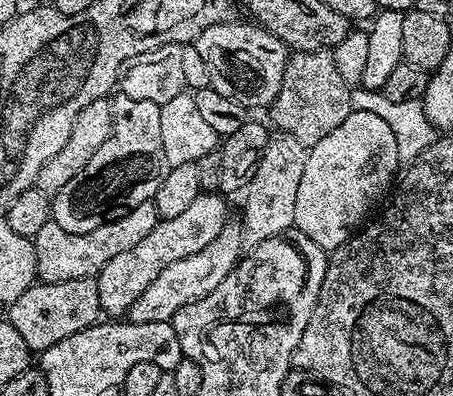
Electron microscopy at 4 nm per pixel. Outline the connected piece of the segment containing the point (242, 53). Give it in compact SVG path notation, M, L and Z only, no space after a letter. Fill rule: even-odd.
M252 21L237 22L211 25L203 29L195 41L199 57L203 57L203 65L207 65L209 86L247 109L268 108L279 93L279 85L283 85L283 69L290 57L290 48Z

